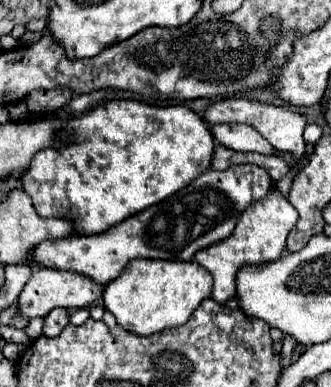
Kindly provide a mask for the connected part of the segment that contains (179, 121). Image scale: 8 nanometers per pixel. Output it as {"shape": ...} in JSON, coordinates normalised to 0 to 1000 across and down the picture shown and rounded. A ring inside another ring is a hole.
{"shape":[[[414,258],[311,264],[257,295],[215,305],[208,336],[190,336],[190,351],[208,357],[208,377],[118,388],[63,465],[69,491],[100,512],[106,543],[124,548],[124,558],[227,563],[233,605],[317,599],[390,558],[511,512],[535,491],[577,475],[601,450],[631,439],[650,382],[637,336],[571,274],[486,279]]]}

